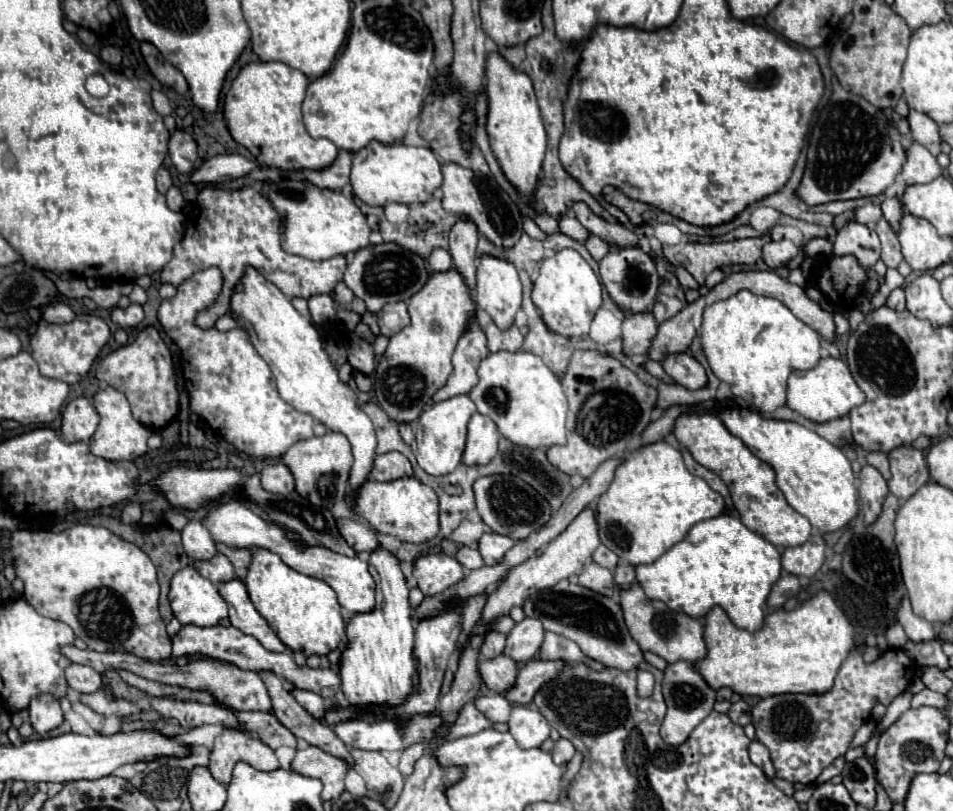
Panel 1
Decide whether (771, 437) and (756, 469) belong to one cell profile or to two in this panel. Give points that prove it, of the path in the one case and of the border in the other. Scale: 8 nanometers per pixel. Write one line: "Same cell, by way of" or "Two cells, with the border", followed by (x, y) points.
Two cells, with the border (730, 432), (733, 433), (733, 436), (743, 440), (747, 448), (759, 460), (764, 460), (775, 470), (777, 486), (785, 497)

